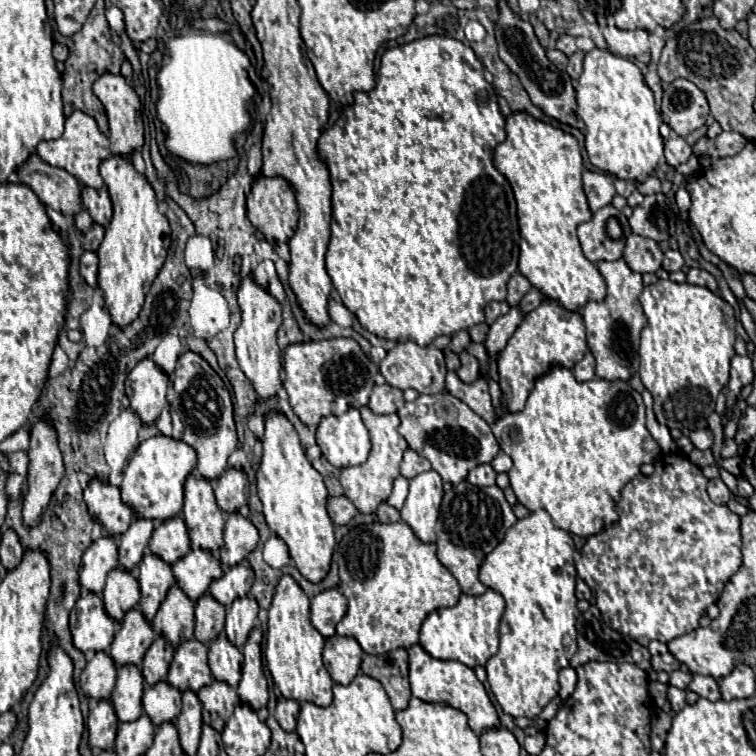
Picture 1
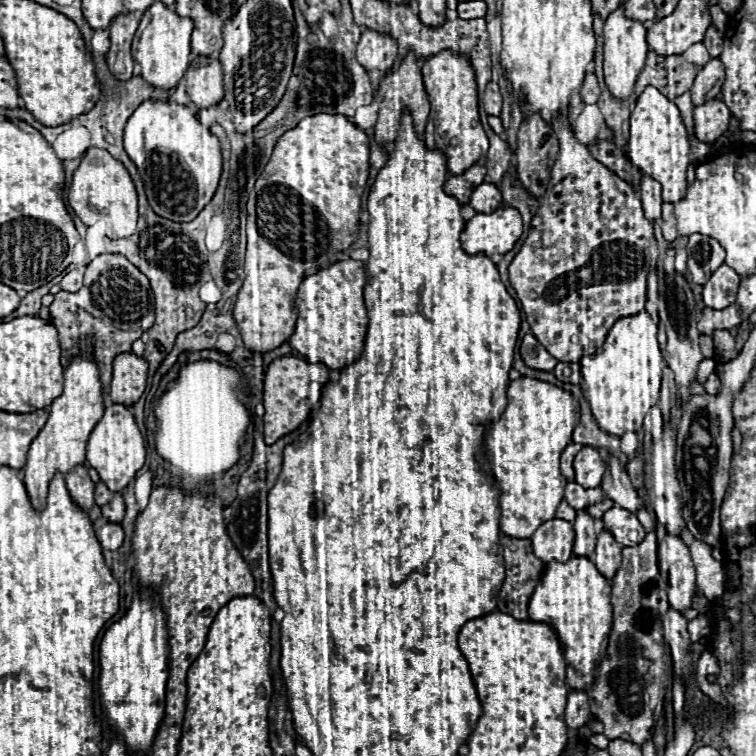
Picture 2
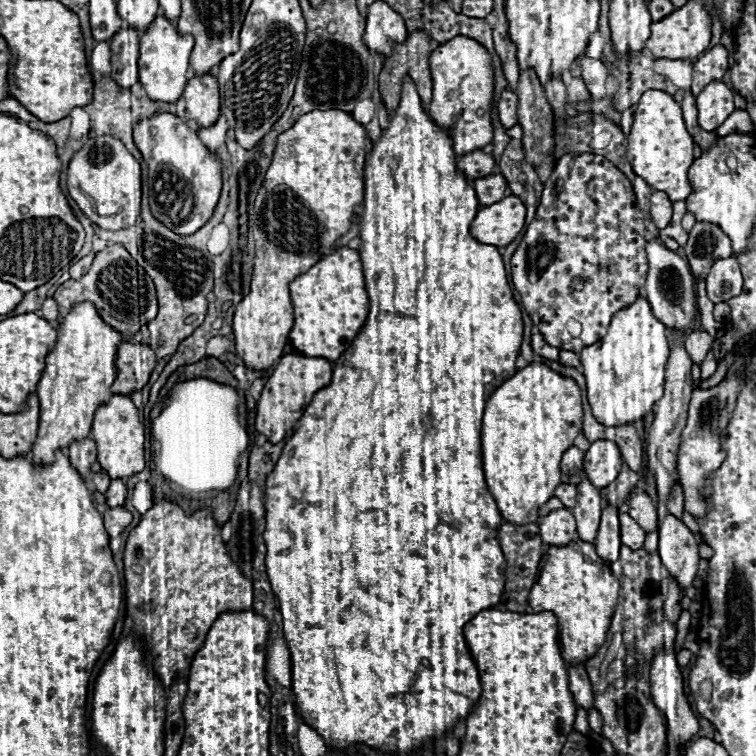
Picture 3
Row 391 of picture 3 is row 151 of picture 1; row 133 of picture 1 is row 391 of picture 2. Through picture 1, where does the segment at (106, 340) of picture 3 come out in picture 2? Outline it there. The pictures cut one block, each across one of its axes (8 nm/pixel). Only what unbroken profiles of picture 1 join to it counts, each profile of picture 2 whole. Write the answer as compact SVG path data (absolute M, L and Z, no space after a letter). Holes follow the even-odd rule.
M76 356L70 366L64 368L64 392L54 398L50 404L50 416L40 434L32 440L28 450L28 462L24 470L24 486L34 510L42 510L46 506L48 484L56 472L68 474L76 466L86 460L86 442L94 426L104 414L104 398L102 386L98 380L98 368L94 360Z

